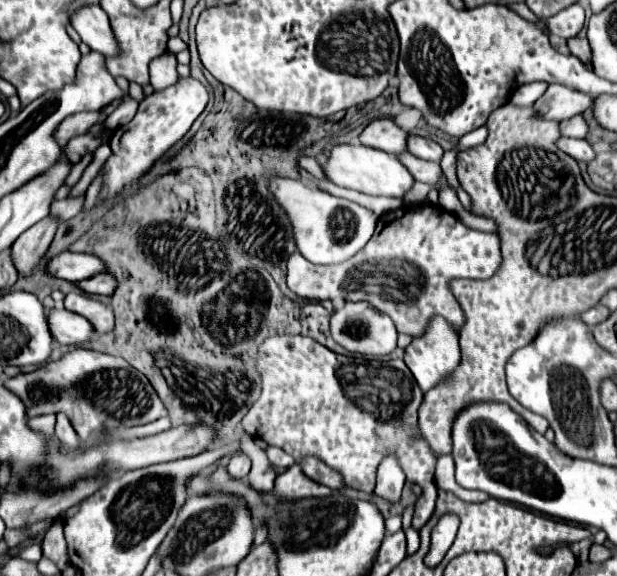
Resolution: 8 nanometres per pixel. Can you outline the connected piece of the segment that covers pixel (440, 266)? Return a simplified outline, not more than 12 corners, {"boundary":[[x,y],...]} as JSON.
{"boundary":[[438,205],[384,213],[342,265],[296,251],[288,287],[308,301],[368,301],[418,337],[460,327],[450,291],[488,279],[496,233]]}

